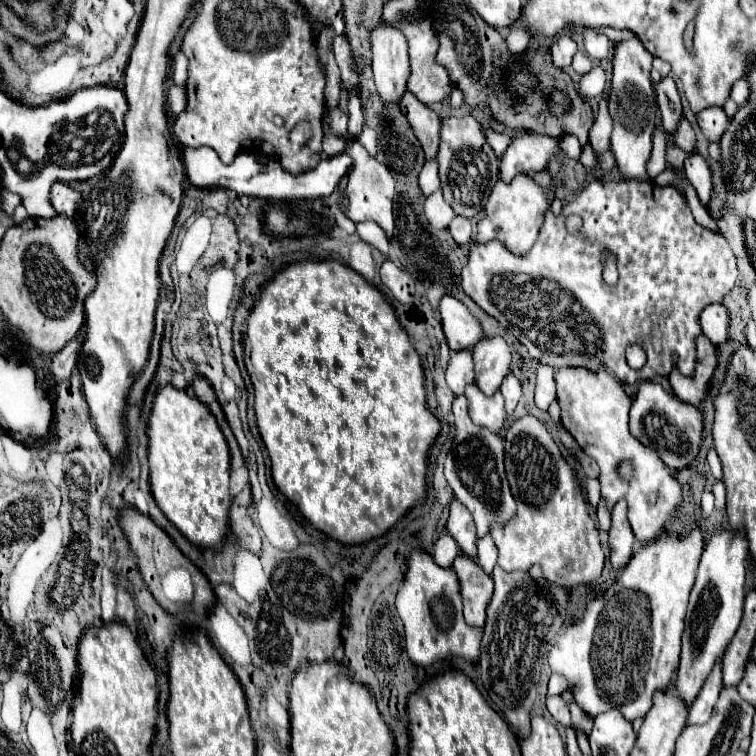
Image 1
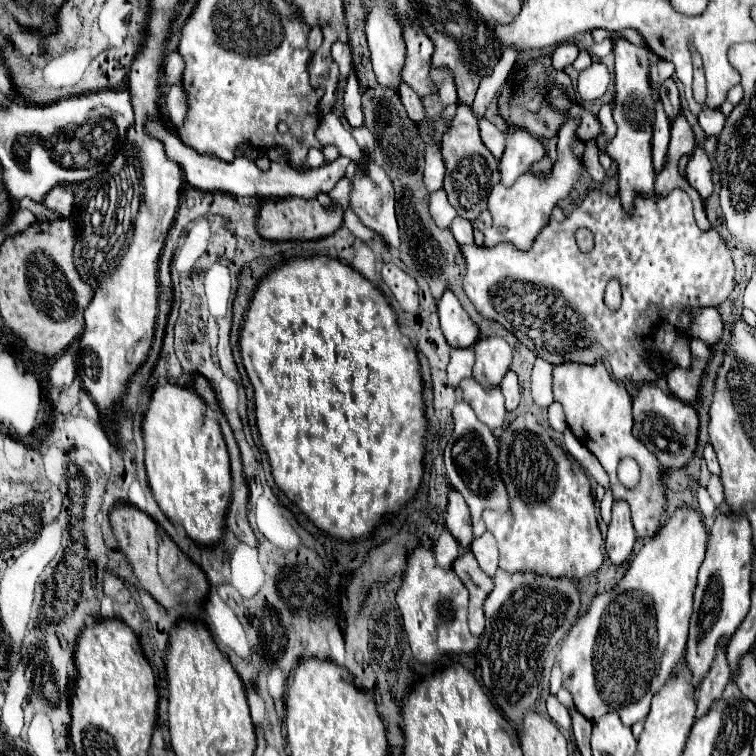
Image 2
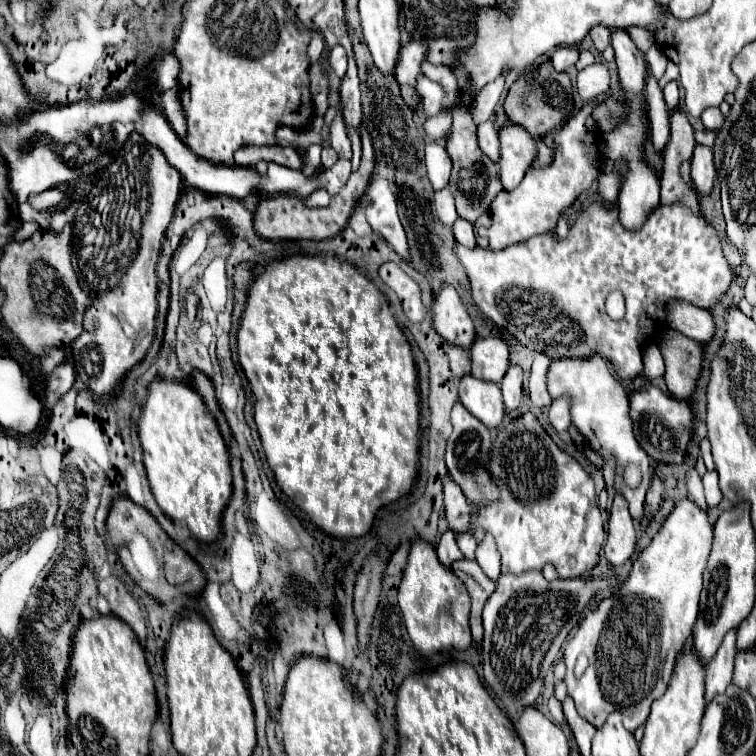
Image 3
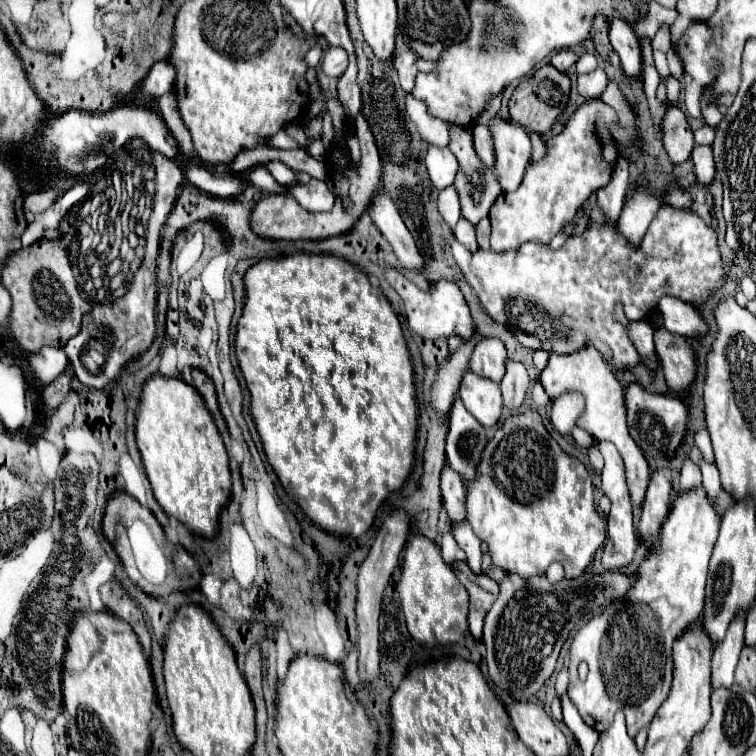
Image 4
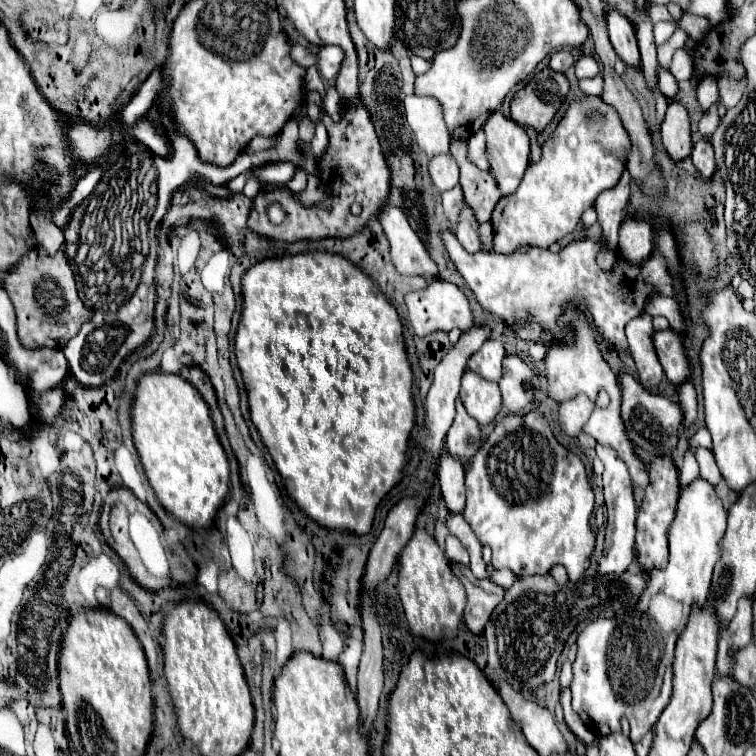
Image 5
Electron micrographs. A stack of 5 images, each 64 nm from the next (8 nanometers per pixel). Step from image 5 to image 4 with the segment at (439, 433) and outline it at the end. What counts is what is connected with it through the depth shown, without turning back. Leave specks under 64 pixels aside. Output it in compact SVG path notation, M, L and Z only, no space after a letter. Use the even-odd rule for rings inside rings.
M472 336L472 340L464 340L460 350L452 356L448 356L448 360L440 366L438 378L432 386L432 408L438 414L446 414L452 408L456 390L460 386L462 374L468 370L468 360L472 354L472 348L476 346L476 340L480 336Z

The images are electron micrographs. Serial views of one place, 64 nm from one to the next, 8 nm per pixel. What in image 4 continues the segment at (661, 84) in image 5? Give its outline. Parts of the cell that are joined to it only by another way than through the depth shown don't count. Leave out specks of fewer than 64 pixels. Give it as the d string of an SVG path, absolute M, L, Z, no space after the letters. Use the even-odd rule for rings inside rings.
M674 76L666 78L666 98L668 104L676 104L678 102L678 94L680 94L680 82Z

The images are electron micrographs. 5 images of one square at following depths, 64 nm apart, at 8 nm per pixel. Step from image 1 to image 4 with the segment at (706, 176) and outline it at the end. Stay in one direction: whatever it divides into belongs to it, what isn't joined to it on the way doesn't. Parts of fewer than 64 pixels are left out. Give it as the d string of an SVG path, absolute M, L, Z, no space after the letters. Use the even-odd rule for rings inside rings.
M694 146L692 152L694 162L694 174L696 182L702 186L710 186L714 180L714 160L712 160L712 148L710 146Z

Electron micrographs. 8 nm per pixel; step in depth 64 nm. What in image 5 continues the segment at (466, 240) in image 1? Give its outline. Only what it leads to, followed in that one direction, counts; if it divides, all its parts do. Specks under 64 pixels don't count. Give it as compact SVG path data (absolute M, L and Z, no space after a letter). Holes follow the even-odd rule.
M460 222L456 226L456 238L458 242L468 250L468 252L478 252L480 250L480 238L478 238L478 232L468 224L468 222Z

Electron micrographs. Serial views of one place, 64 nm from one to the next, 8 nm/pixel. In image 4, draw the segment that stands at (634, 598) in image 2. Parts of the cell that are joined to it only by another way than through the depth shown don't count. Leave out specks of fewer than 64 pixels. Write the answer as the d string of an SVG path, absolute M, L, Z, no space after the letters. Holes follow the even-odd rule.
M702 488L678 496L660 528L656 548L638 566L634 584L622 602L590 618L574 636L568 664L568 696L590 728L604 732L618 710L624 712L632 738L652 722L656 706L670 692L672 644L702 612L708 560L718 528L720 516Z

